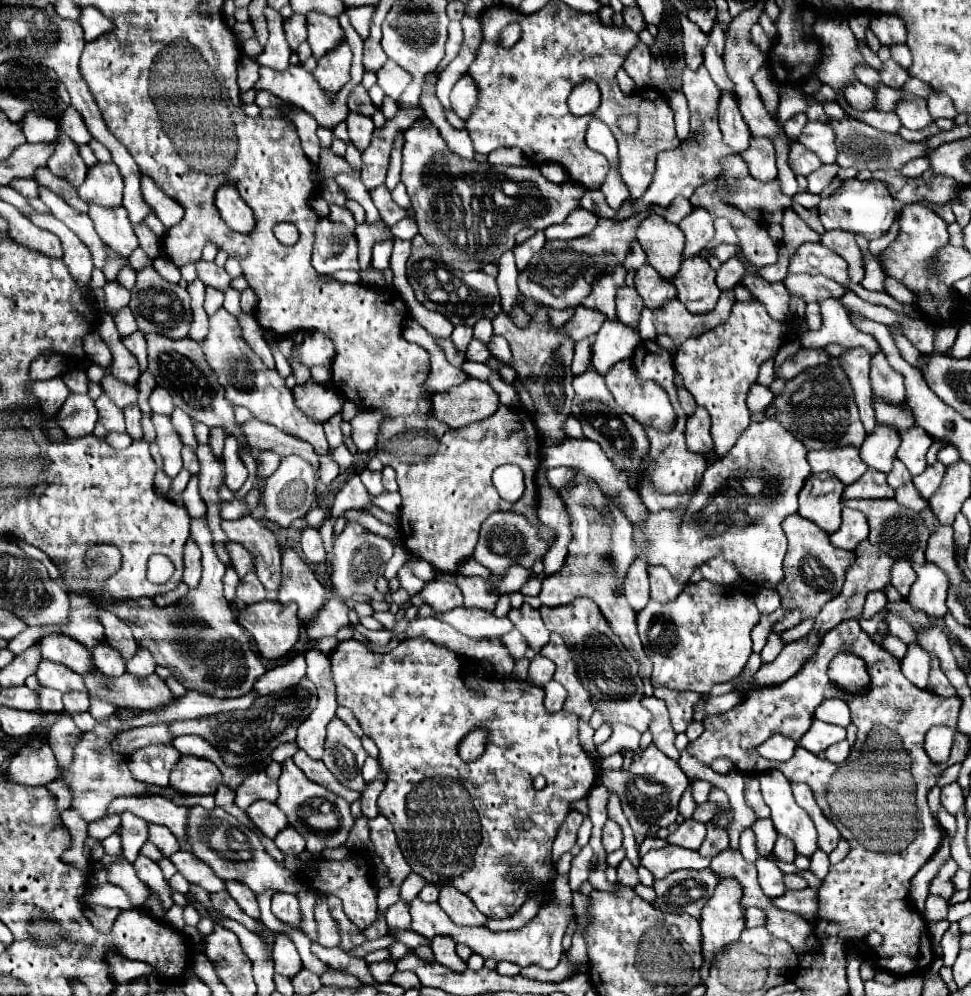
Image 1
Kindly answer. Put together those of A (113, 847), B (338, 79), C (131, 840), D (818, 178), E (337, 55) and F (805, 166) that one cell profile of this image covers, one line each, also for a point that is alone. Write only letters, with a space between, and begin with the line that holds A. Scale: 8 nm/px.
A
B E
C
D
F

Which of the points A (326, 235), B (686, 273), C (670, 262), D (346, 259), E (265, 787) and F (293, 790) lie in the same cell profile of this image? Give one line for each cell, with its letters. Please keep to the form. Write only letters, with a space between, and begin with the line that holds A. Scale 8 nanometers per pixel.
A D
B
C
E
F

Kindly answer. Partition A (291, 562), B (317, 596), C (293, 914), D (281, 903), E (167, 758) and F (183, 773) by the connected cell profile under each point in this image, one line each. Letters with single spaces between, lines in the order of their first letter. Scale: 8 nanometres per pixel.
A B
C D
E
F

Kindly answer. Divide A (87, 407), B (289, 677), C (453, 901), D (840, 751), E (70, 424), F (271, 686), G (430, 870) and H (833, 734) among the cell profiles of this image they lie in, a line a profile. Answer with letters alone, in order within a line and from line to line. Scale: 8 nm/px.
A E
B F
C
D
G
H

